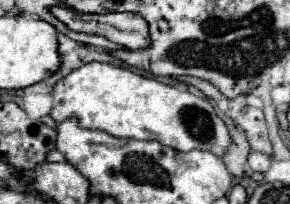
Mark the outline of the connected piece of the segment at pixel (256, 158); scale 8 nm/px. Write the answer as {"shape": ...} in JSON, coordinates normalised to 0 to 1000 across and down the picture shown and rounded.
{"shape":[[[866,745],[859,755],[859,814],[879,843],[921,843],[934,814],[934,765],[921,765],[907,745]]]}

